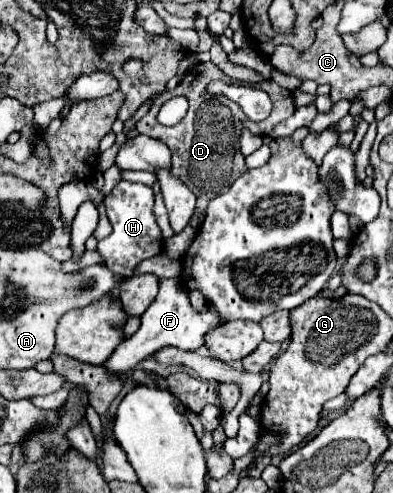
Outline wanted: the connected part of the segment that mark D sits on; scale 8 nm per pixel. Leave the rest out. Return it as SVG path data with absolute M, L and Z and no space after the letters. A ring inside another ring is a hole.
M193 66L183 76L183 82L173 92L163 92L159 98L155 98L149 112L141 120L137 120L137 124L135 124L135 128L141 134L157 138L157 140L161 140L163 144L169 146L169 150L173 154L171 156L173 158L173 174L179 180L183 180L187 184L187 188L197 196L195 214L193 214L193 218L189 222L193 228L199 228L199 220L205 214L207 202L211 198L215 198L221 190L227 190L235 182L235 178L239 178L239 174L247 172L245 158L239 152L241 128L247 126L253 134L265 136L265 134L271 132L271 128L275 124L279 124L281 120L289 118L295 112L293 92L283 88L283 94L275 94L275 98L271 98L271 102L273 102L271 116L267 120L263 120L263 122L251 122L251 120L247 120L247 116L243 114L243 110L237 104L233 104L233 110L231 110L229 106L225 106L217 98L209 98L205 94L207 84L209 84L209 66L205 66L205 72L197 72L197 66ZM173 96L185 96L189 100L189 110L187 110L185 118L179 124L163 126L163 124L157 122L157 112L159 112L161 104L167 102ZM197 216L201 216L201 218L197 218Z

